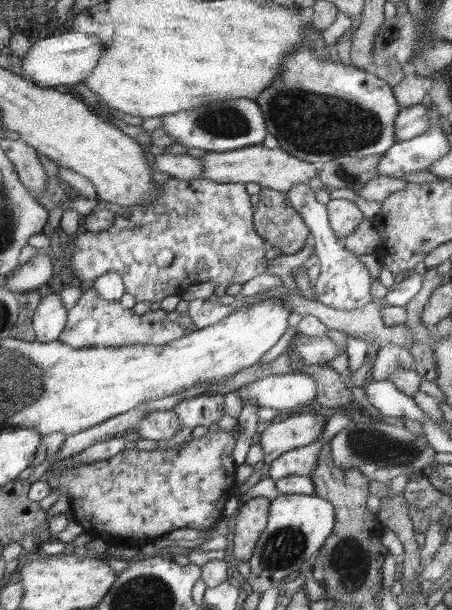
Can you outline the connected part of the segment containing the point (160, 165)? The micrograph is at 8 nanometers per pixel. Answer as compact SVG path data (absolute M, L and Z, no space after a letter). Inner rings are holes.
M169 151L153 158L155 171L167 173L170 177L182 180L203 178L203 161L189 154L173 154Z

